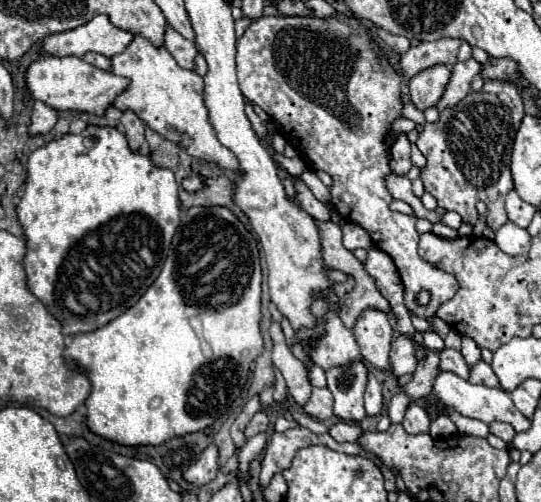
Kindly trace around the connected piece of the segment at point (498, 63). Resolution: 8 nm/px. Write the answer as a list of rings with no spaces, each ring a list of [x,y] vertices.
[[[494,59],[494,63],[490,63],[490,67],[482,67],[482,75],[486,79],[502,79],[502,81],[512,81],[510,79],[510,71],[514,71],[514,75],[520,75],[518,73],[518,67],[514,67],[514,61],[510,59]]]

